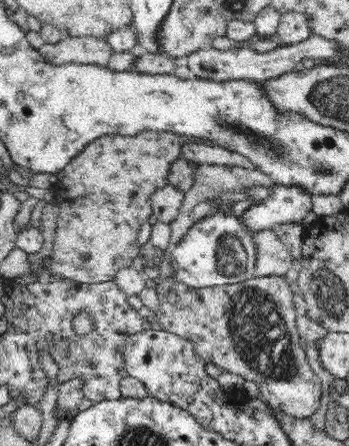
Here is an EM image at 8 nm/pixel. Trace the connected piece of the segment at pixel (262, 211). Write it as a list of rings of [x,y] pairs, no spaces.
[[[273,184],[269,196],[251,204],[239,216],[239,221],[243,229],[255,234],[265,229],[273,230],[280,224],[301,224],[312,206],[312,195],[300,186]]]

